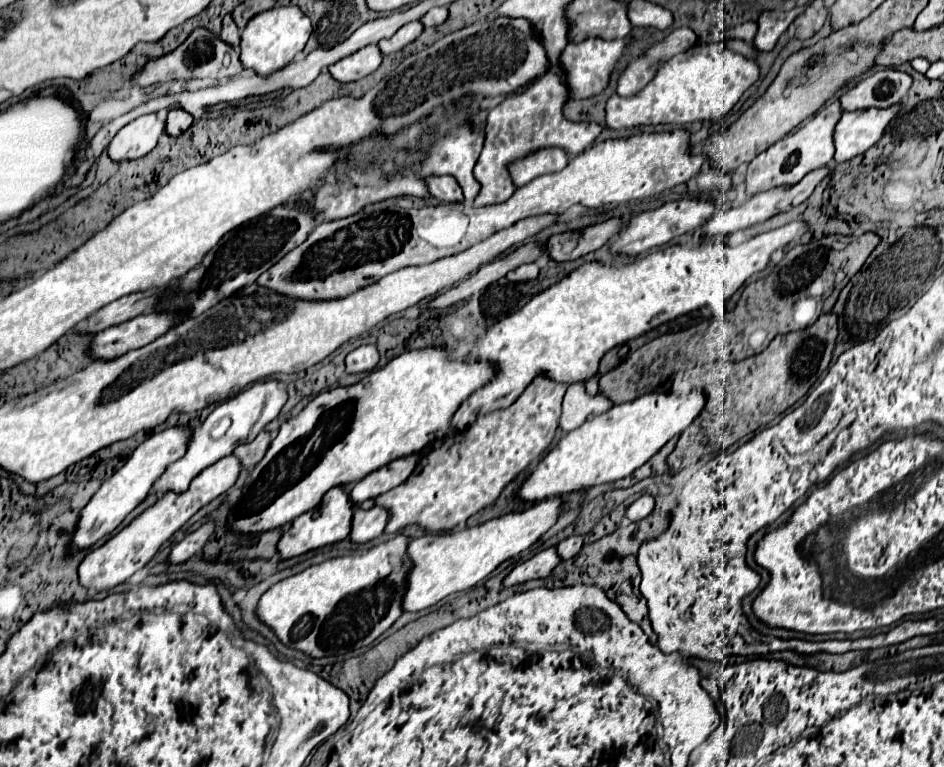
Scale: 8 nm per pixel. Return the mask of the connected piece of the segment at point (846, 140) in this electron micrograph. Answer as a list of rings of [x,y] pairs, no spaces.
[[[893,104],[889,108],[845,112],[835,128],[835,162],[839,164],[851,160],[875,146],[899,112],[901,104]]]

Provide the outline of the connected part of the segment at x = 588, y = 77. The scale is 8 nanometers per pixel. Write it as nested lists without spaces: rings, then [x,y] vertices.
[[[629,34],[627,38],[621,40],[601,40],[601,38],[585,38],[581,42],[569,42],[565,46],[565,50],[559,56],[559,64],[565,72],[565,80],[567,80],[567,88],[577,96],[577,98],[591,98],[601,94],[607,84],[609,84],[609,76],[613,74],[615,66],[619,64],[619,60],[623,58],[627,46],[633,42],[633,36]]]

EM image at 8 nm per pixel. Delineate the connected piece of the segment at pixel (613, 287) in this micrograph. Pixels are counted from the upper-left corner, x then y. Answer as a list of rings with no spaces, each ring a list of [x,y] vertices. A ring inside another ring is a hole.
[[[795,220],[777,230],[757,234],[737,248],[729,248],[721,240],[703,242],[693,250],[673,244],[653,250],[631,264],[603,264],[593,260],[575,268],[569,276],[537,294],[525,308],[499,320],[483,334],[473,348],[473,356],[495,362],[497,376],[461,404],[451,420],[451,428],[465,430],[477,416],[511,406],[537,372],[545,372],[565,384],[589,380],[597,374],[601,356],[609,348],[625,344],[681,314],[693,312],[713,298],[733,296],[749,276],[769,266],[771,254],[777,248],[787,246],[805,232],[807,222]]]

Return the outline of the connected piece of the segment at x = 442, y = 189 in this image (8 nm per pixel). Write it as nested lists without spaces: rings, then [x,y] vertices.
[[[433,176],[427,180],[427,184],[429,184],[429,192],[439,202],[463,202],[461,186],[453,176]]]

